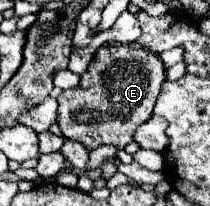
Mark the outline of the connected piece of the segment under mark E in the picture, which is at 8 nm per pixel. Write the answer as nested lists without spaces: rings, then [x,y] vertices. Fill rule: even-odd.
[[[105,43],[97,49],[93,63],[81,75],[81,83],[75,89],[63,91],[57,97],[57,123],[67,139],[79,141],[87,151],[101,145],[115,145],[123,149],[133,141],[135,129],[145,123],[151,113],[161,85],[165,81],[165,65],[153,51],[141,51],[141,47],[129,47],[119,43]]]

